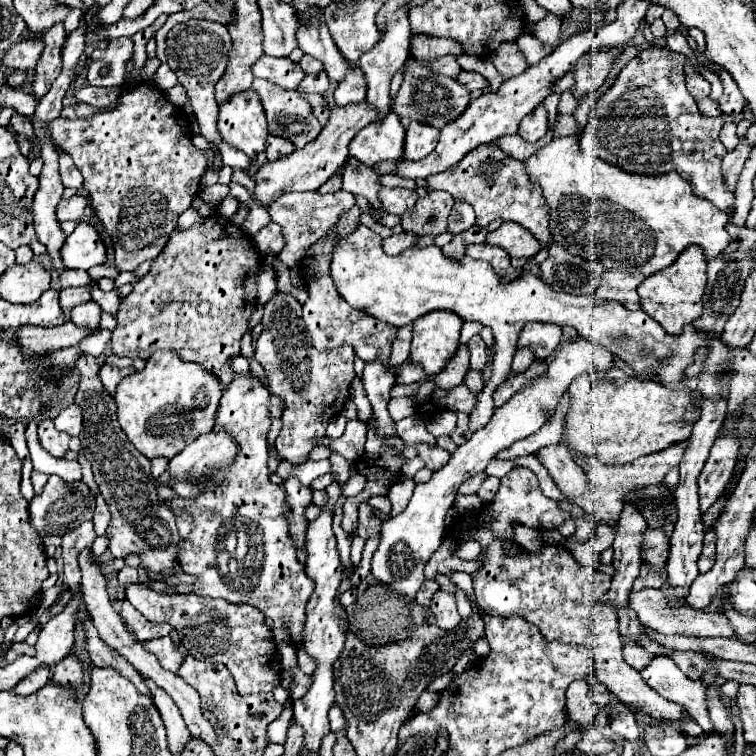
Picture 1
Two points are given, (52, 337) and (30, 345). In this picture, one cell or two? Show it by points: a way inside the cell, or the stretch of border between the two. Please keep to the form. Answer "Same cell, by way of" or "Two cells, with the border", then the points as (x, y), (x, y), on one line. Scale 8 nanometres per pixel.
Same cell, by way of (41, 342)

